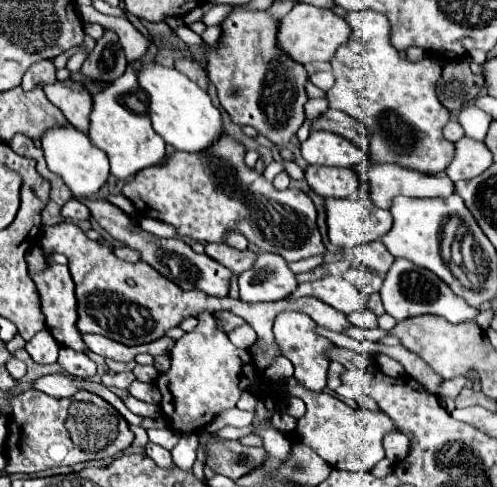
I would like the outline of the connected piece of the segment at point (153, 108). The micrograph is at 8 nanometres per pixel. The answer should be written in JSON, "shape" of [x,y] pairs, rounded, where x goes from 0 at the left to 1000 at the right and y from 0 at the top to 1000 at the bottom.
{"shape":[[[292,129],[276,146],[276,170],[300,195],[296,236],[308,253],[308,265],[332,285],[336,298],[360,310],[404,310],[429,298],[441,277],[449,277],[445,232],[429,220],[425,199],[368,150],[320,129]]]}

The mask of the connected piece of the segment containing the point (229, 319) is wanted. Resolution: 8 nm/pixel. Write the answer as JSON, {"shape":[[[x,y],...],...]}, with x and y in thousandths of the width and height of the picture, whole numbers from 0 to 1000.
{"shape":[[[433,643],[433,655],[437,655],[437,667],[445,680],[461,684],[465,676],[489,667],[493,659],[489,655],[477,655],[477,647],[465,647],[465,643]]]}

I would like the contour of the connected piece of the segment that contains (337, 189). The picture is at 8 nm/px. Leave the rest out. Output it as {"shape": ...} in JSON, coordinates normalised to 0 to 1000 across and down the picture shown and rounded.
{"shape":[[[622,339],[614,347],[614,368],[646,405],[706,405],[722,388],[722,359],[714,347]]]}

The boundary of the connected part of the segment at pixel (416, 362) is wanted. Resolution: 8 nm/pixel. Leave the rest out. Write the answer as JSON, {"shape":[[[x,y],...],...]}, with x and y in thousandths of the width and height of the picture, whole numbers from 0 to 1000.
{"shape":[[[771,708],[767,725],[791,733],[795,741],[803,741],[815,754],[819,770],[827,770],[835,782],[843,782],[863,807],[883,811],[883,791],[891,786],[891,778],[851,737],[843,737],[835,725],[819,721],[811,708],[795,708],[795,713]]]}

